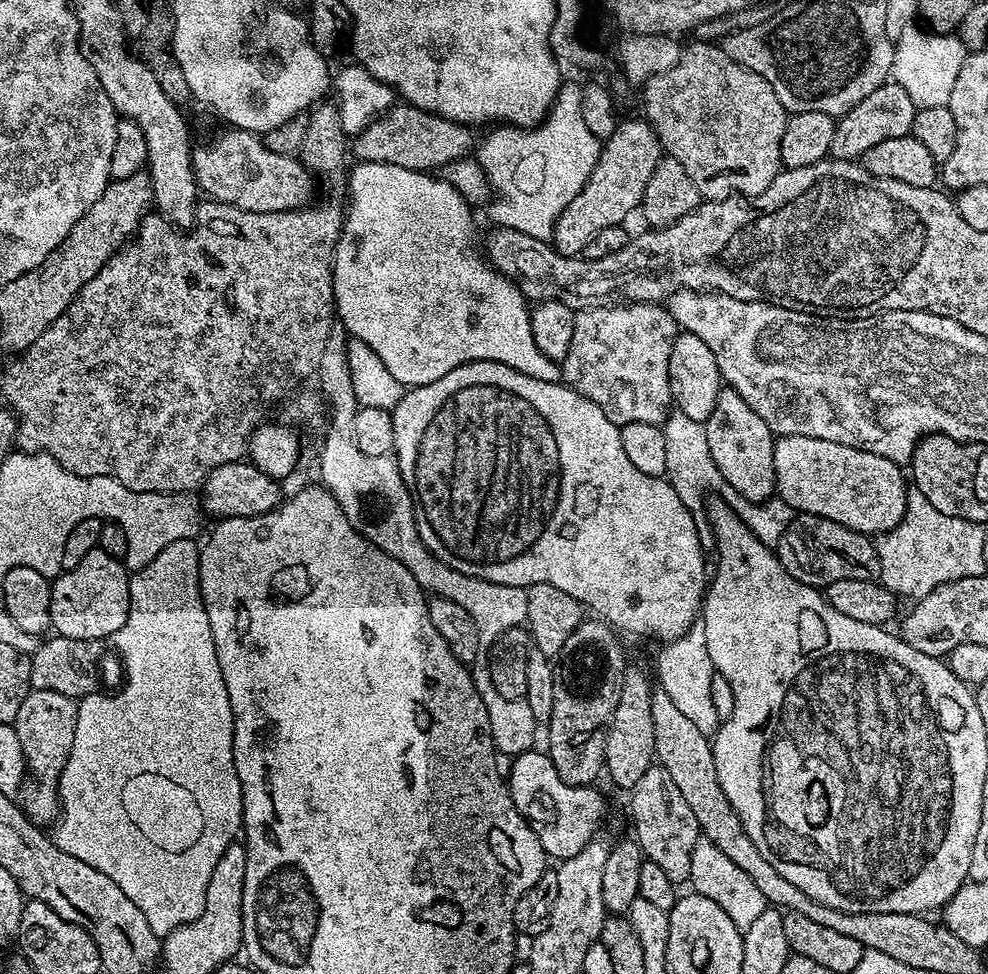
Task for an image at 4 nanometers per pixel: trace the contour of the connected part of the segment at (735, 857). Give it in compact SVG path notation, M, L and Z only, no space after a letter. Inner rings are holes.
M655 689L651 696L650 712L653 715L655 759L670 774L674 784L682 793L682 798L689 803L690 810L699 824L701 835L708 839L739 869L749 874L758 890L761 890L765 901L779 909L788 909L788 888L791 886L786 878L782 878L774 866L767 862L758 848L750 842L741 825L737 812L729 804L721 784L717 780L717 770L714 767L711 739L700 732L687 717L677 709L676 705L661 689Z

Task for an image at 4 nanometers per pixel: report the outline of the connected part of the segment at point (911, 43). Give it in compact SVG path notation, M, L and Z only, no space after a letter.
M909 30L899 37L898 43L895 45L896 53L892 63L891 79L908 91L917 109L945 106L954 90L954 82L958 78L958 70L962 70L964 65L966 55L964 41L956 34L945 34L935 30L927 30L928 32L916 31Z

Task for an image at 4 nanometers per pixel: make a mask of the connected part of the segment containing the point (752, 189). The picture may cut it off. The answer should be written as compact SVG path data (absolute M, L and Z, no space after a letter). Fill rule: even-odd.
M692 42L689 48L683 49L680 60L672 69L648 80L642 91L644 108L662 137L667 155L682 162L704 200L757 196L781 172L782 134L786 134L790 113L782 106L778 94L774 94L774 86L770 86L762 74L754 74L754 70L734 62L719 43Z

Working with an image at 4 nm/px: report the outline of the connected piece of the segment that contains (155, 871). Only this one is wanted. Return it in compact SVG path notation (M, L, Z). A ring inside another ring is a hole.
M186 606L186 616L180 618L126 618L126 622L112 637L112 643L122 656L126 680L122 690L116 694L102 694L97 690L89 696L79 697L76 709L78 722L74 726L74 746L68 755L68 761L60 772L58 781L58 815L50 828L52 841L58 850L66 850L66 854L74 854L74 858L82 858L94 870L102 870L106 878L114 878L118 882L122 894L146 914L146 922L150 922L150 930L163 938L178 926L197 920L206 906L206 886L210 886L210 874L214 874L214 866L218 866L218 858L228 845L237 839L244 823L244 803L242 802L242 786L238 782L238 774L234 766L234 750L232 749L232 711L230 698L226 694L226 684L222 679L222 670L218 666L218 654L214 649L214 638L210 631L210 620L206 610Z

